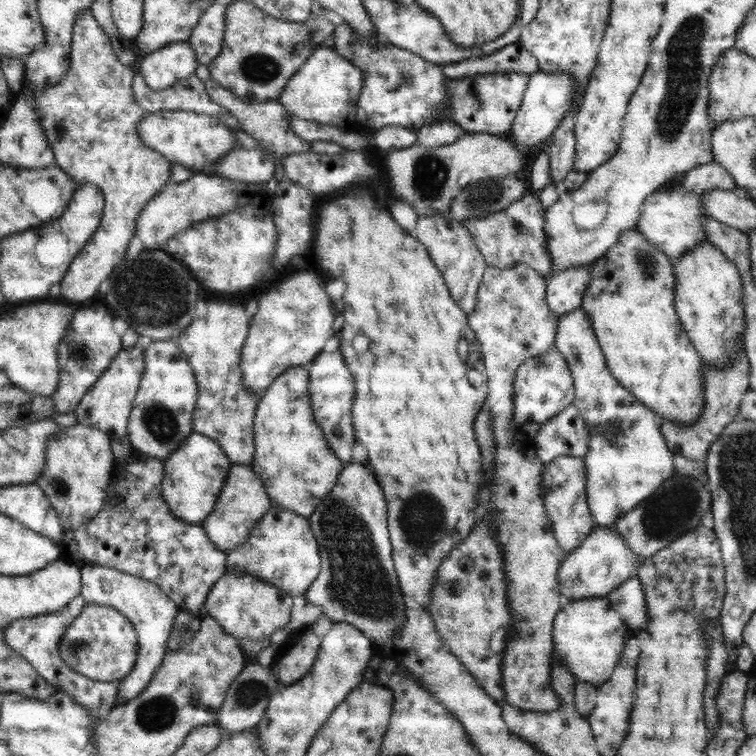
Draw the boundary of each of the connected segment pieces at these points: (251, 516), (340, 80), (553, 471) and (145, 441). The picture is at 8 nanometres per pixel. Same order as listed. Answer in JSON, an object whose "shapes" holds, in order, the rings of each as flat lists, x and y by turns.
{"shapes":[[[234,464,228,469,228,476,222,485,214,510,200,524,218,550,229,551,246,542,254,525,271,507,270,498,262,480,254,474,250,465]],[[322,44,314,47,306,62,290,77,277,100,292,117,309,120,320,126,351,130,359,94,364,88,364,73,332,47]],[[557,456,556,459,543,463,542,484,545,511,552,524,558,547,569,553,583,544,583,540,586,540,586,536,592,532,592,528,596,525,587,502,586,473,583,459]],[[140,338,137,344,142,344,146,366,128,419,127,438,133,450,162,461,193,433,192,411,196,408,199,385,175,339]]]}

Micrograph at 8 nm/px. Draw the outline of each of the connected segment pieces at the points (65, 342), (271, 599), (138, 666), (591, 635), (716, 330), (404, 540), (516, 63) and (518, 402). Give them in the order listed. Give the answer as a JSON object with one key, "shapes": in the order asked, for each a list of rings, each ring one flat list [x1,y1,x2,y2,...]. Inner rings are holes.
{"shapes":[[[105,306,80,308,73,313,70,327,57,346,58,366,60,366,59,381,54,394,50,397,56,406,56,413,73,412,89,388,108,368,114,356,124,349,121,337,112,326,113,320,112,312]],[[225,570,220,580,210,588,206,599,206,610,228,636,239,640,266,640,277,629,290,622,290,612,294,603,292,597,282,589,267,584,266,580,258,580,246,572]],[[84,565,81,568,81,595,86,603,109,606,132,622,137,634,137,657,132,670,118,683,118,702,126,703,139,695,152,680,168,649,168,639,178,614,176,604,161,588,142,577,120,572,106,566]],[[605,597,569,601,553,622,553,648,577,682,598,687,610,678,626,644,626,626]],[[708,239,672,262,675,277,674,307,682,329,706,365,724,367,740,351,746,316,742,307,740,273]],[[366,185,362,187,348,189,342,195,332,198,320,199,320,212,317,214,314,238,314,252,320,260,319,272,324,272,326,278,334,280,344,280,346,282,346,292,342,296,342,318,343,327,340,330,339,352,346,360,346,366,350,374,354,376,354,398,352,404,352,422,355,430,355,438,362,443,368,451,369,466,374,473,374,477,382,487,387,506,387,526,390,534,392,546,392,558,399,580,399,587,403,594,409,595,421,605,420,608,428,610,428,603,432,596,432,583,436,577,436,571,440,563,450,555,450,551,458,547,462,540,468,538,470,531,474,529,479,521,480,504,478,504,478,493,482,487,483,468,480,446,474,440,472,424,476,415,483,408,486,401,487,374,485,373,484,360,482,359,481,346,476,339,475,333,468,324,468,315,462,311,453,300,448,291,442,273,433,264,430,253,426,252,426,247,410,235,409,231,398,226,390,212,376,200,374,191],[330,218,332,218,332,232,350,232,350,234,330,234],[354,336,366,336,370,340,368,352,354,351]],[[519,42,507,44,492,54,476,59,459,60,440,67,448,79,480,75,482,73,516,72,531,75,539,72,537,58]],[[552,347,547,353,526,359,514,376,514,422,522,428,529,422,540,425,564,411,575,397,573,378,564,357]]]}

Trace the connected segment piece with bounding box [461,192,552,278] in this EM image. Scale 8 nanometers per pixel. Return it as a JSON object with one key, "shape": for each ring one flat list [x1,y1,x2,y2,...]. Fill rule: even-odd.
{"shape":[[528,192,507,209,490,213,486,217,464,219,461,224,470,232,487,265,503,270,511,268,513,264,524,263,545,278,552,272,544,234,545,211,541,202]]}

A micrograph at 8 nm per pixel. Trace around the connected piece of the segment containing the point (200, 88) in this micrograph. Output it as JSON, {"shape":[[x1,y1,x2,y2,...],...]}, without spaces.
{"shape":[[139,73,132,77,132,98,144,111,183,110,214,117,230,116,230,109,210,100,203,83,197,77,182,79,164,90,150,90]]}

